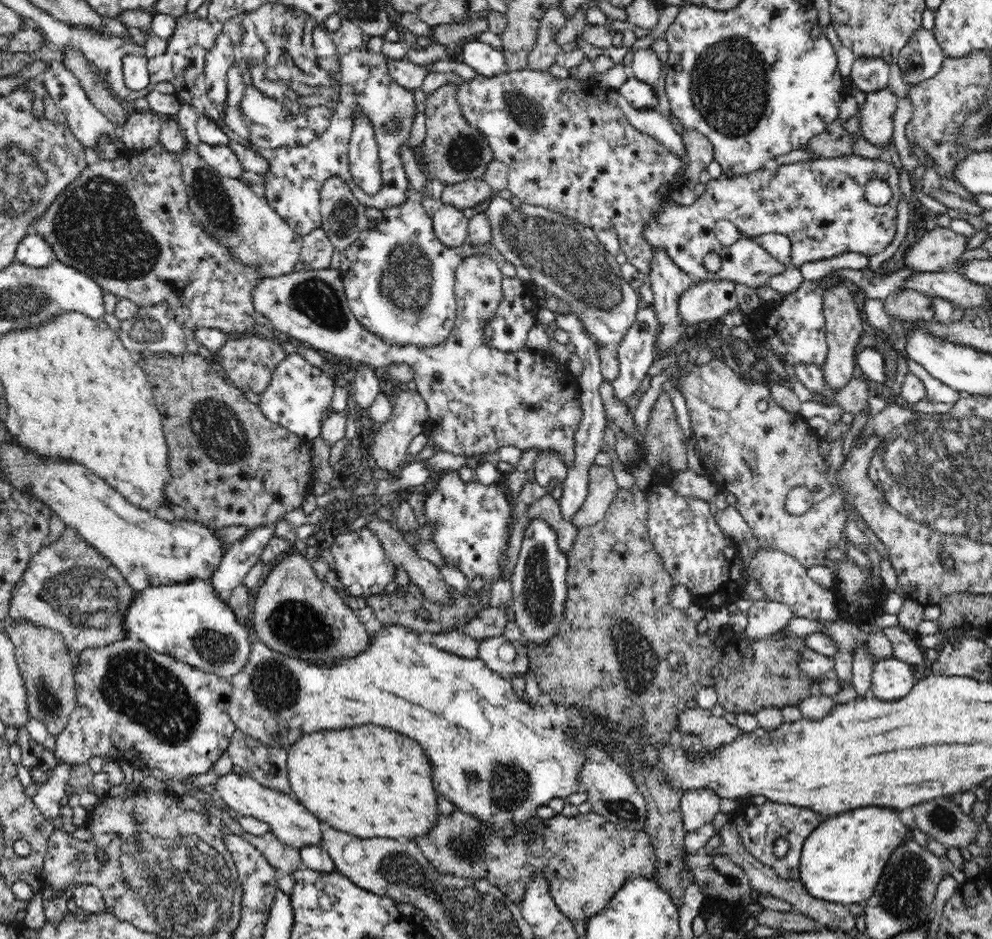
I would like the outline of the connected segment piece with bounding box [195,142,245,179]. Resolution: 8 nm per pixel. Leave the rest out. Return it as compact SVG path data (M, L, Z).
M201 142L195 149L200 157L221 176L232 179L240 179L243 176L245 169L228 145L208 145Z

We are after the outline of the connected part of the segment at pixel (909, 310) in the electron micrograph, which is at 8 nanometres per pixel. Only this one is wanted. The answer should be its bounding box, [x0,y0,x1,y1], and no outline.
[882,289,935,322]

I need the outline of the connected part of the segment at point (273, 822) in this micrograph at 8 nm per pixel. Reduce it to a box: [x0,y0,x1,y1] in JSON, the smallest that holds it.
[215,771,322,849]

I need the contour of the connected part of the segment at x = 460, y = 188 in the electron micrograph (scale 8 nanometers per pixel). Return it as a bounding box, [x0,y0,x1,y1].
[437,179,495,210]

